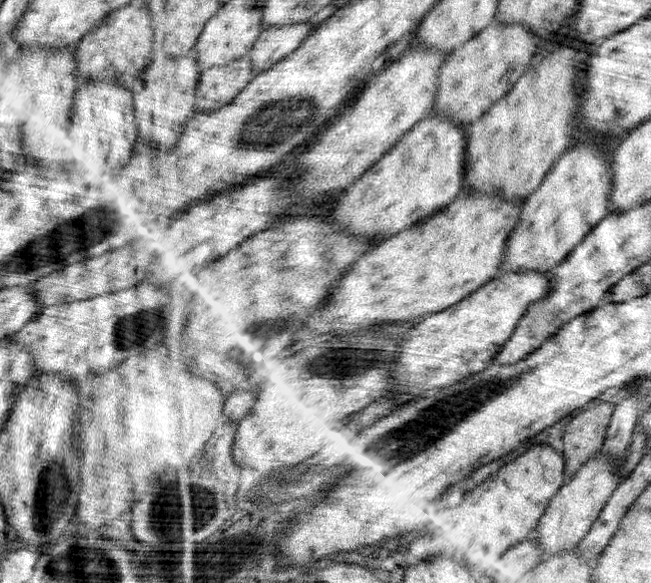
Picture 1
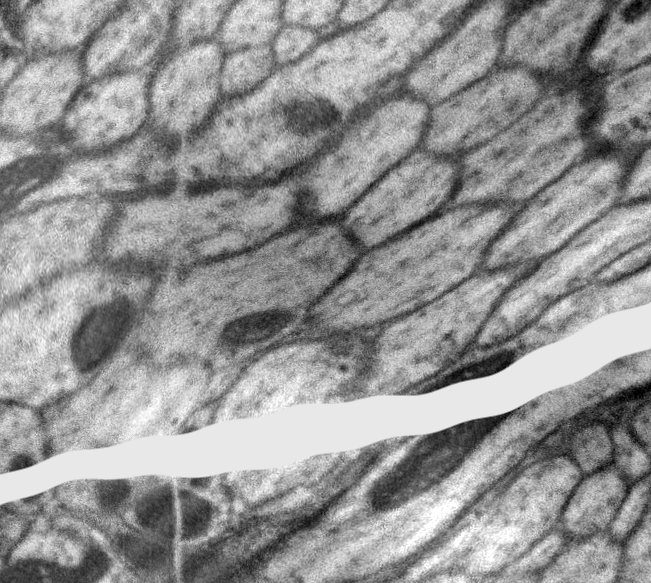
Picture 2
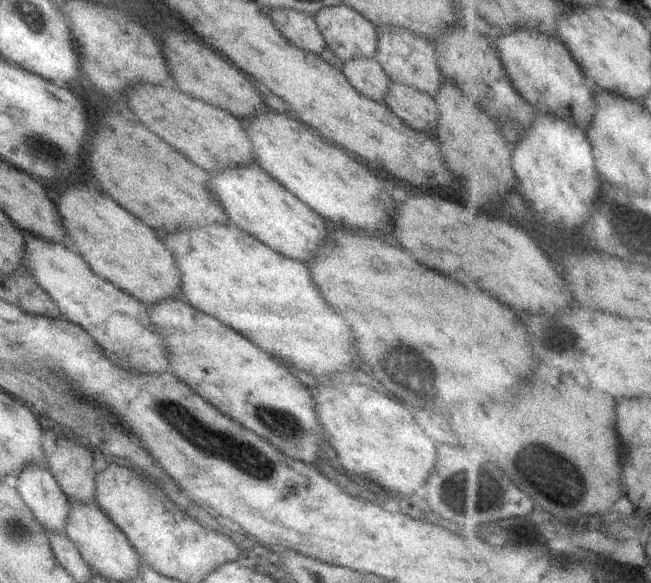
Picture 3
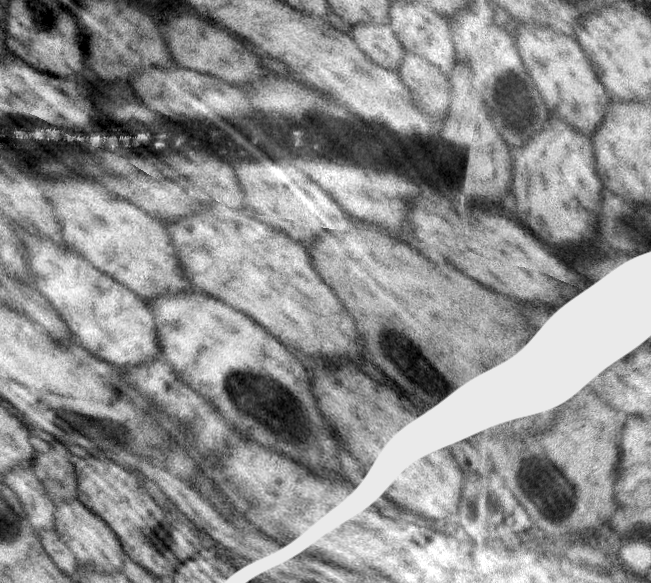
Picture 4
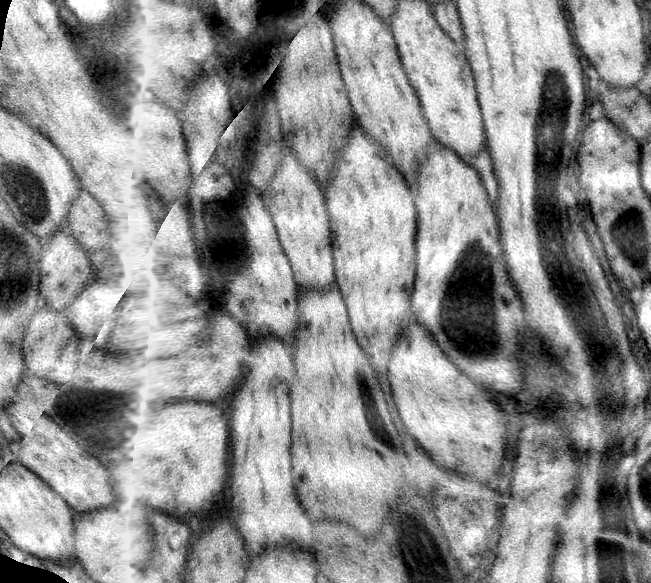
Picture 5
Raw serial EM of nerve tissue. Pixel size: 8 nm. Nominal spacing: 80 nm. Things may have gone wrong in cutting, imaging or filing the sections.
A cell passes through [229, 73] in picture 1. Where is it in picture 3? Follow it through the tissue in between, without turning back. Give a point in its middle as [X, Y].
[413, 109]

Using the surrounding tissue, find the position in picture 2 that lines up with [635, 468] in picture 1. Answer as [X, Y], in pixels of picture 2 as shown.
[650, 458]

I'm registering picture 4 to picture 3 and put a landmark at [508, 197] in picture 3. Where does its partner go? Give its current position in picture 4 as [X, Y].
[501, 187]

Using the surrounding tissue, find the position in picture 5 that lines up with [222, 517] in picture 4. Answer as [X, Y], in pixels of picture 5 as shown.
[591, 300]

